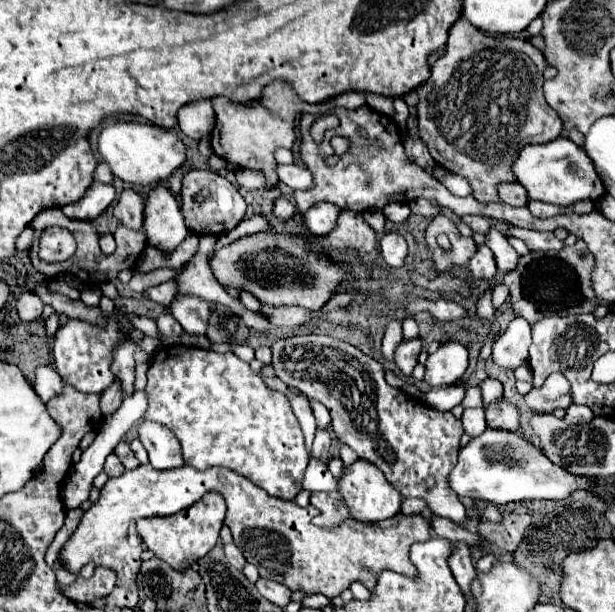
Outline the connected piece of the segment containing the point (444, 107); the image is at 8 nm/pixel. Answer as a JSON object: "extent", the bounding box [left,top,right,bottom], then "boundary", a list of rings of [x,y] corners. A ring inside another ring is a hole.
{"extent":[417,16,561,202],"boundary":[[[463,16],[449,30],[449,40],[445,54],[431,66],[431,78],[417,88],[419,94],[419,138],[423,138],[429,146],[433,160],[447,168],[453,174],[459,174],[469,180],[473,188],[473,198],[479,202],[501,202],[497,196],[497,184],[515,182],[513,172],[509,172],[511,164],[517,160],[517,152],[527,144],[551,142],[561,134],[561,118],[559,114],[545,102],[543,96],[543,70],[547,68],[541,50],[537,50],[529,40],[501,36],[493,38],[475,30],[471,22]],[[503,162],[503,172],[497,172]]]}

